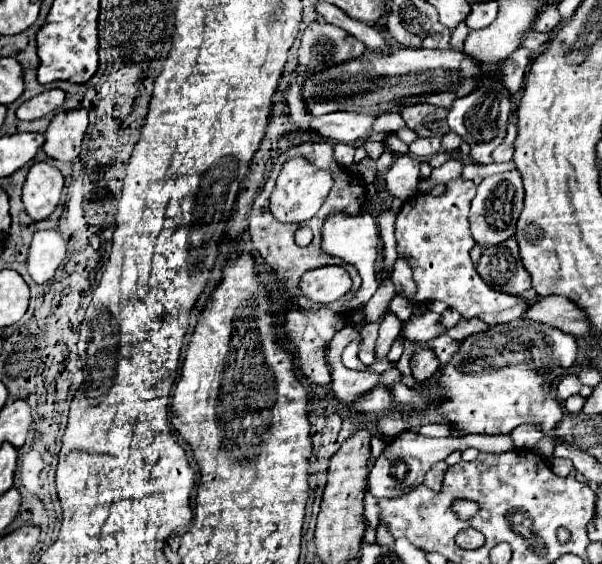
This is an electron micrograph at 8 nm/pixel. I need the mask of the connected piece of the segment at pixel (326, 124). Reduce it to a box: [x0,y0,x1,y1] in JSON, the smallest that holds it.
[309,111,375,143]

